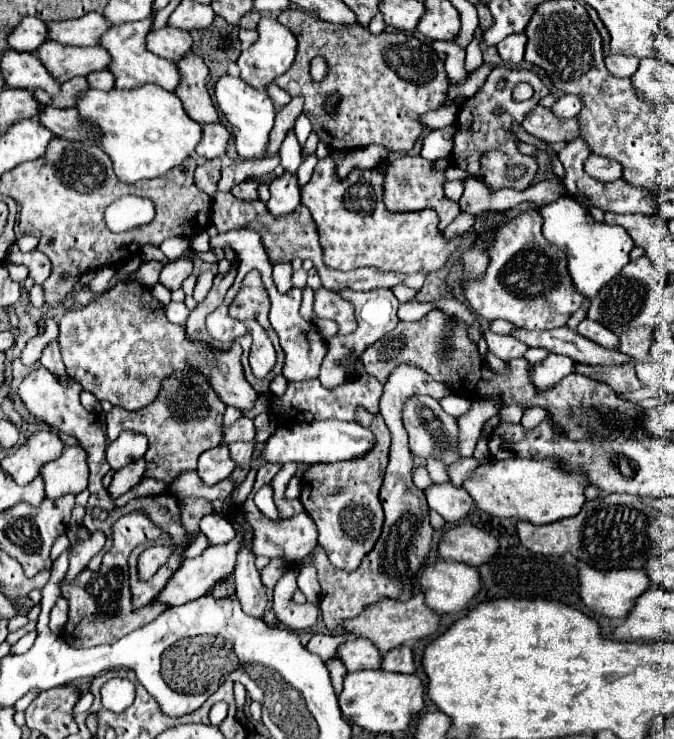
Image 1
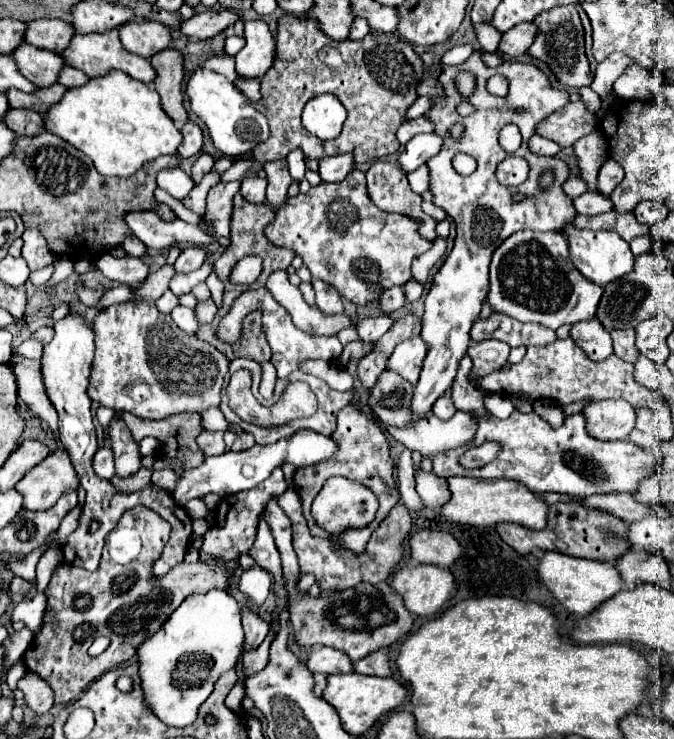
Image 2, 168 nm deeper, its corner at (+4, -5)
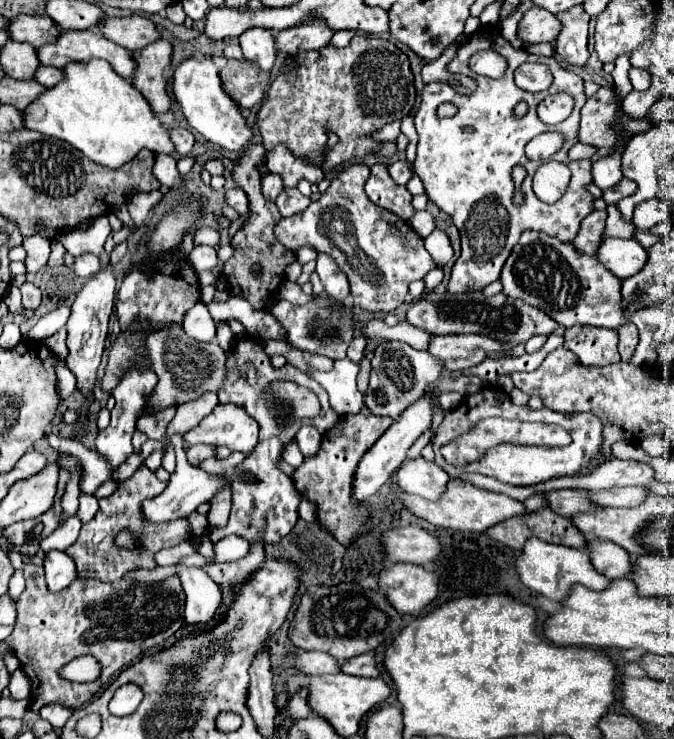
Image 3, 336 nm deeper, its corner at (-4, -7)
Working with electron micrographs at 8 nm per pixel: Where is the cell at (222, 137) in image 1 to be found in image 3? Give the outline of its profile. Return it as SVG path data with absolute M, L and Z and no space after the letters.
M180 126L170 128L170 140L180 156L188 156L194 146L194 134L188 128L180 128Z

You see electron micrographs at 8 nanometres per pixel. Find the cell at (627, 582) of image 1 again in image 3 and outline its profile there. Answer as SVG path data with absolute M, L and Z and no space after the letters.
M538 538L526 540L522 552L514 560L514 568L526 588L530 588L532 592L542 594L554 602L562 602L574 584L582 584L590 590L604 590L604 586L608 586L608 582L610 582L608 578L598 574L594 566L590 566L584 550L568 548L562 544L550 544L550 542L538 540Z

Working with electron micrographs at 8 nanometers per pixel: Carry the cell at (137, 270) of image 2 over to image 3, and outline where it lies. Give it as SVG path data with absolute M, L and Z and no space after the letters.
M102 216L102 218L96 218L92 228L88 232L80 232L80 230L64 230L64 232L58 232L54 236L54 240L62 242L62 246L72 254L72 256L80 256L84 252L94 252L102 258L102 264L108 264L108 254L104 252L104 242L108 238L108 230L110 230L110 224L108 224L108 218Z

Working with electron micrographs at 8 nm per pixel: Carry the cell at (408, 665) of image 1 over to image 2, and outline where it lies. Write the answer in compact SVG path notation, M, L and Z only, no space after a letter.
M380 650L380 652L374 652L372 656L356 660L354 670L360 674L370 674L370 676L384 676L384 678L392 676L388 650Z

